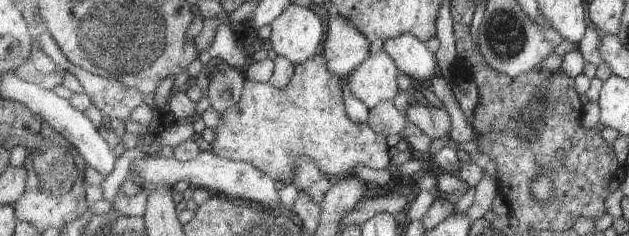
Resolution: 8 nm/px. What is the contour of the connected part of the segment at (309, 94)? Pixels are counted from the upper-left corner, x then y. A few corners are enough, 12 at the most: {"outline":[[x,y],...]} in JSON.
{"outline":[[321,53],[286,88],[247,80],[211,151],[284,186],[311,158],[334,181],[389,169]]}

